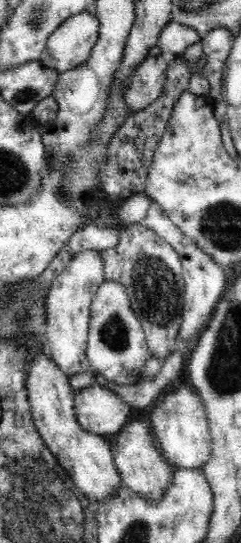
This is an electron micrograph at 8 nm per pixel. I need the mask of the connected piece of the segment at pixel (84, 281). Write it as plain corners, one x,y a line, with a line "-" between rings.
82,250
77,253
69,264
63,269
61,274
52,281
52,285
48,290
46,298
46,323
47,338
50,344
50,353
53,362
67,375
74,375
91,368
89,359
87,358
87,343
89,334
89,321
91,318
91,307
93,297
98,288
105,280
105,265
101,259
101,253
98,250

